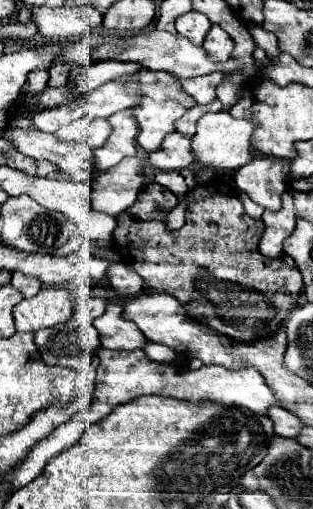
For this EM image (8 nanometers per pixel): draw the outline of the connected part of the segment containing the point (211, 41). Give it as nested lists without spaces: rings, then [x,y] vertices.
[[[217,24],[211,26],[211,30],[207,32],[205,36],[205,42],[203,42],[203,48],[207,50],[209,58],[213,62],[221,62],[221,60],[227,60],[231,56],[231,50],[233,50],[233,38]]]

